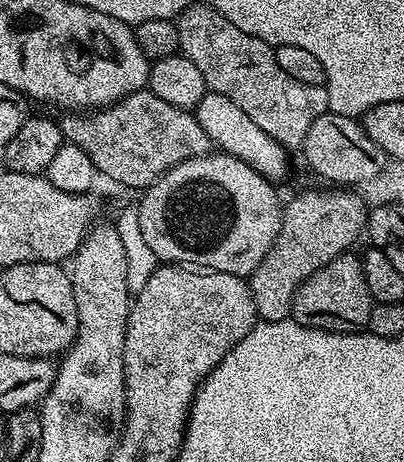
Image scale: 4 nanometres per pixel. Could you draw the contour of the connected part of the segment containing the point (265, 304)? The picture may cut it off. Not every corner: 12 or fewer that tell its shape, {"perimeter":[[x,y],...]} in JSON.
{"perimeter":[[346,187],[285,202],[248,278],[262,321],[287,320],[302,282],[363,236]]}

